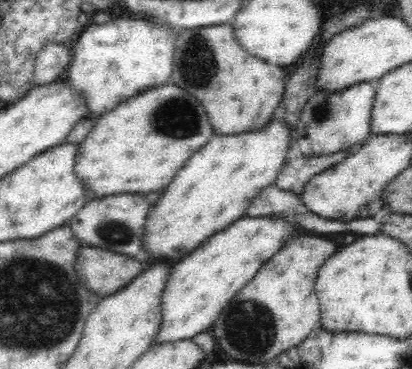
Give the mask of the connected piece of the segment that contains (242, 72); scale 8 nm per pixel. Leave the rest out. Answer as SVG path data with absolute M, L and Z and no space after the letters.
M228 25L183 30L175 36L174 71L168 84L174 84L192 96L206 109L216 136L236 136L264 130L272 120L285 92L284 67L269 65L242 48Z

